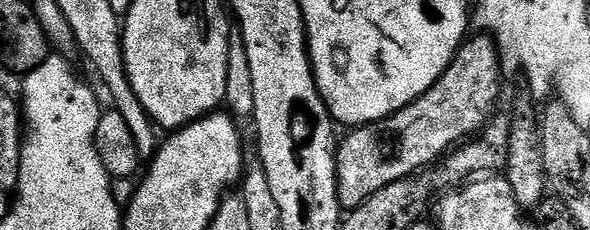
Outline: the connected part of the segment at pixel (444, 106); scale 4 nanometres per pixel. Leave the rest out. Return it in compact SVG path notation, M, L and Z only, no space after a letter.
M486 33L475 34L467 38L448 69L416 101L412 101L404 109L392 113L387 119L368 123L353 128L346 140L339 142L336 147L336 173L338 175L338 206L342 209L353 209L364 205L372 193L380 193L388 185L401 179L419 174L423 169L429 169L443 157L450 154L463 141L469 141L490 122L495 114L494 106L498 103L498 94L502 91L502 61L497 43Z

